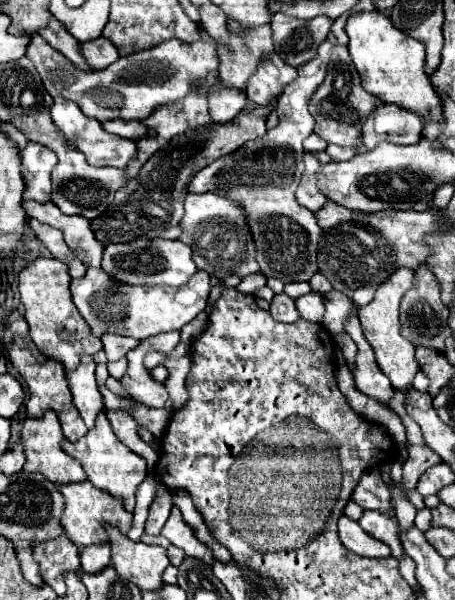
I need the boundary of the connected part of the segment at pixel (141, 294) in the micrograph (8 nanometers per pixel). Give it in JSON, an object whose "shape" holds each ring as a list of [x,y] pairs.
{"shape":[[[90,267],[82,279],[72,279],[70,291],[74,305],[88,323],[94,337],[100,337],[104,333],[116,333],[142,341],[160,333],[182,329],[200,311],[204,311],[210,293],[210,275],[198,271],[196,277],[192,277],[192,281],[184,287],[129,285],[116,281],[104,269]]]}

